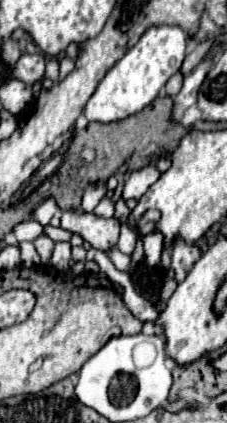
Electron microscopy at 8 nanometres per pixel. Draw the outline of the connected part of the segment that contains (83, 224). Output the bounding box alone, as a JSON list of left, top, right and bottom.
[61,210,119,250]

